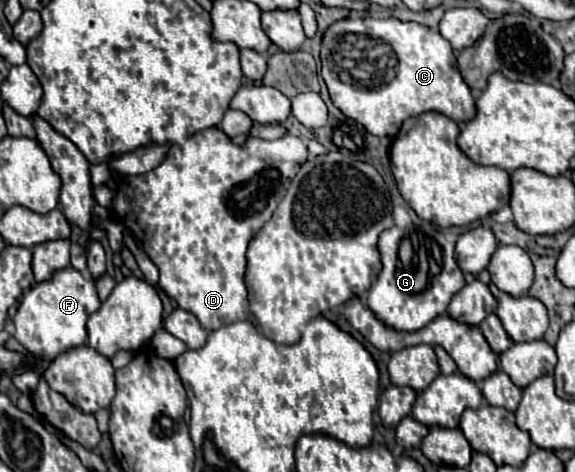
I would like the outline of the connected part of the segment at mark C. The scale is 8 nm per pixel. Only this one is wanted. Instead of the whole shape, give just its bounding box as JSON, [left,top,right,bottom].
[322,18,476,136]

